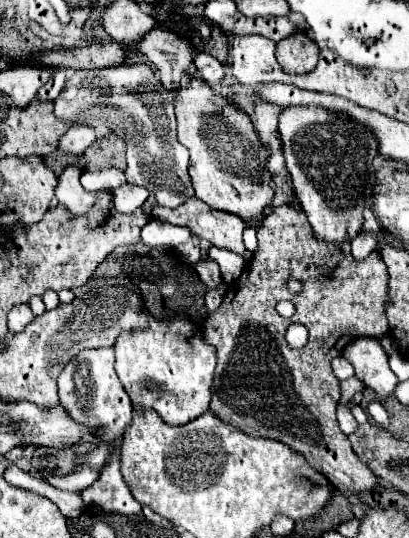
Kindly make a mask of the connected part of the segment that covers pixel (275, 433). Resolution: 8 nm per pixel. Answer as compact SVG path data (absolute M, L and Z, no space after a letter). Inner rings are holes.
M286 204L274 208L258 228L258 250L254 252L254 262L248 262L242 276L228 284L220 308L204 322L206 342L218 350L210 410L220 420L250 436L280 440L292 450L298 450L316 470L322 470L322 474L326 474L332 486L342 494L354 496L382 488L382 480L360 462L348 442L348 436L338 428L334 406L340 398L340 380L332 374L330 360L338 356L352 338L386 334L390 330L386 318L386 306L390 304L388 280L388 268L380 252L370 252L370 256L362 262L354 262L352 256L344 256L340 248L330 254L330 246L322 246L322 242L314 238L310 224L300 210ZM290 278L302 282L302 290L298 294L288 290ZM278 300L292 300L296 314L292 318L282 318L276 312ZM292 322L304 324L310 332L310 340L304 348L294 350L284 340L286 328Z

